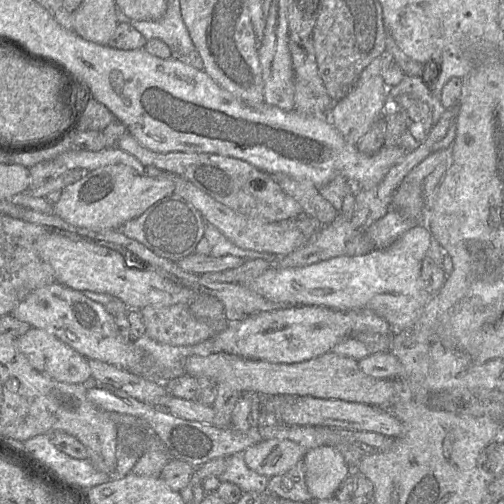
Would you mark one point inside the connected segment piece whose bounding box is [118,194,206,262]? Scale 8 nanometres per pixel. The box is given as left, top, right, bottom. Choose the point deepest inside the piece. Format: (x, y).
(171, 228)

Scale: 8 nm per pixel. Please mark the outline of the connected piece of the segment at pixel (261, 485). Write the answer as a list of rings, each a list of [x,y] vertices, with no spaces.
[[[242,453],[224,458],[227,458],[227,467],[218,476],[220,482],[236,484],[242,493],[266,493],[269,478],[250,470],[244,462]]]

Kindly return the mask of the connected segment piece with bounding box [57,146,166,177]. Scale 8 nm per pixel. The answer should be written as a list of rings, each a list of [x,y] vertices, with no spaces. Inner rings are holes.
[[[114,146],[100,151],[86,151],[73,148],[57,156],[69,169],[94,170],[108,165],[126,165],[137,173],[156,177],[166,173],[156,167],[143,165],[137,158]]]

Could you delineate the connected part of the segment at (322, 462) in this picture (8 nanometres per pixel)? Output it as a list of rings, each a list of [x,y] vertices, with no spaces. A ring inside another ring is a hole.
[[[334,447],[313,448],[307,451],[303,461],[305,483],[314,500],[332,497],[350,475],[343,454]]]

